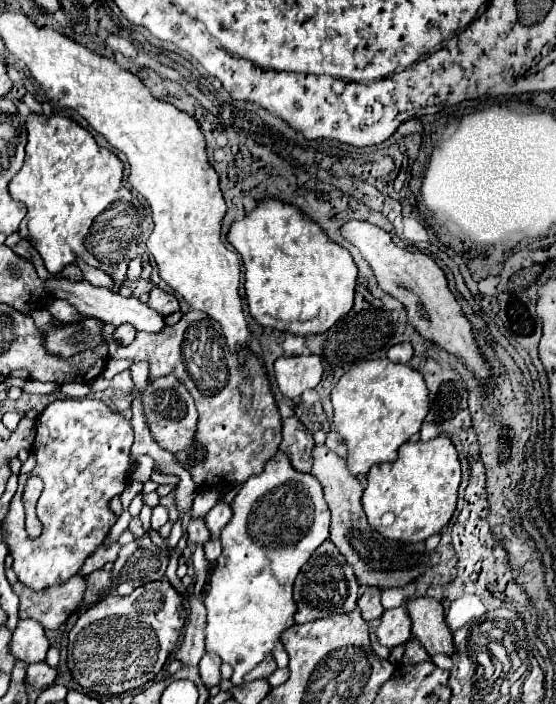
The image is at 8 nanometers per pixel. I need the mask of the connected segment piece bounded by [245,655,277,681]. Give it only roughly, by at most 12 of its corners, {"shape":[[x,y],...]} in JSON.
{"shape":[[273,655],[265,657],[253,671],[249,671],[247,681],[269,677],[277,665]]}

